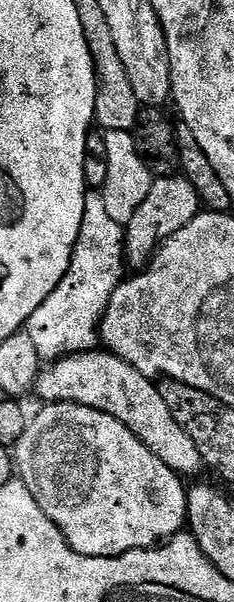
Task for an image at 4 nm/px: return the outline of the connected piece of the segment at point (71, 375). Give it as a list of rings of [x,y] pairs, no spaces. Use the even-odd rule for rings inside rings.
[[[107,349],[80,351],[76,355],[66,355],[63,359],[49,362],[41,366],[40,375],[34,384],[34,395],[50,403],[77,403],[90,409],[98,409],[126,425],[154,457],[161,459],[166,466],[181,477],[189,477],[196,470],[201,470],[202,460],[198,453],[198,445],[174,421],[174,413],[162,401],[159,386],[149,376],[138,373],[134,365],[125,359],[119,359]]]

